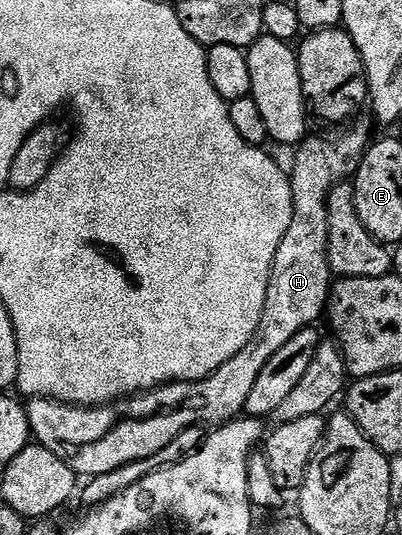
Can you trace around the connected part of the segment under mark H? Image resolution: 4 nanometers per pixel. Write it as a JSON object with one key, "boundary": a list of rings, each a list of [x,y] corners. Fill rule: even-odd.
{"boundary":[[[357,125],[346,131],[342,137],[332,141],[329,137],[306,136],[300,145],[296,146],[293,157],[293,169],[289,173],[289,182],[293,192],[293,222],[283,235],[283,243],[279,243],[279,251],[275,255],[275,263],[271,271],[271,279],[267,287],[267,299],[263,303],[263,315],[259,319],[259,327],[255,335],[223,367],[219,367],[209,377],[201,381],[174,381],[161,385],[122,400],[114,413],[105,413],[101,407],[82,407],[69,405],[66,401],[53,401],[49,397],[34,397],[25,405],[25,414],[29,420],[29,431],[32,440],[42,445],[51,455],[59,455],[67,467],[76,473],[78,478],[88,479],[107,475],[107,471],[115,471],[127,463],[135,463],[155,455],[167,443],[171,443],[180,433],[194,427],[216,427],[235,421],[245,413],[247,399],[251,399],[251,391],[255,387],[255,379],[259,379],[263,367],[267,367],[267,359],[276,355],[299,331],[316,326],[317,320],[324,318],[327,313],[329,294],[335,278],[329,270],[329,193],[339,184],[348,182],[361,165],[365,150],[371,144],[369,129],[365,125]]]}

